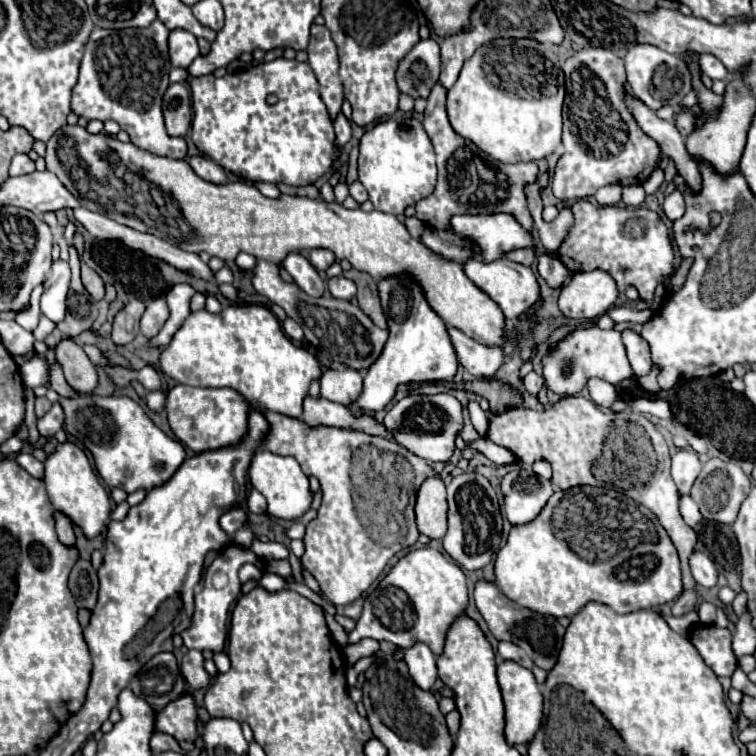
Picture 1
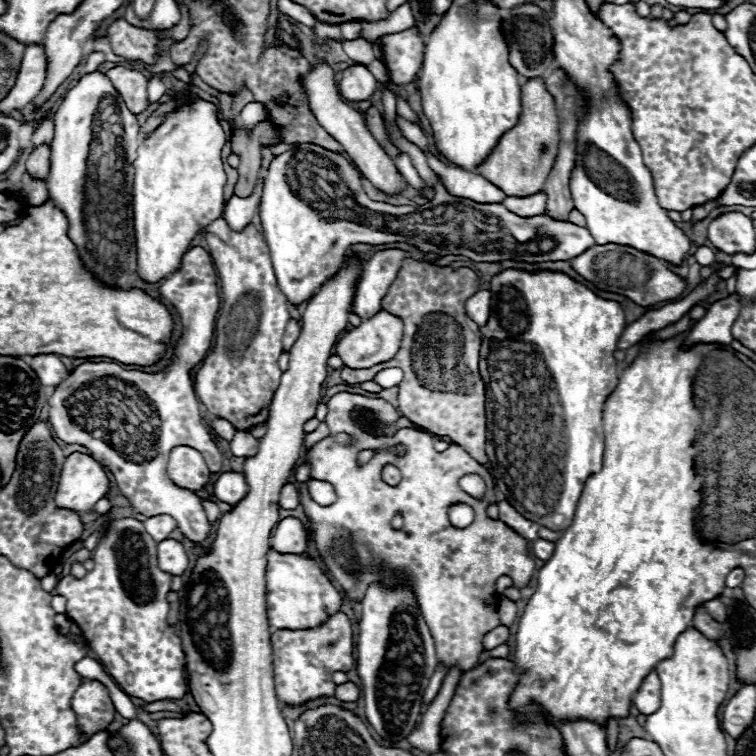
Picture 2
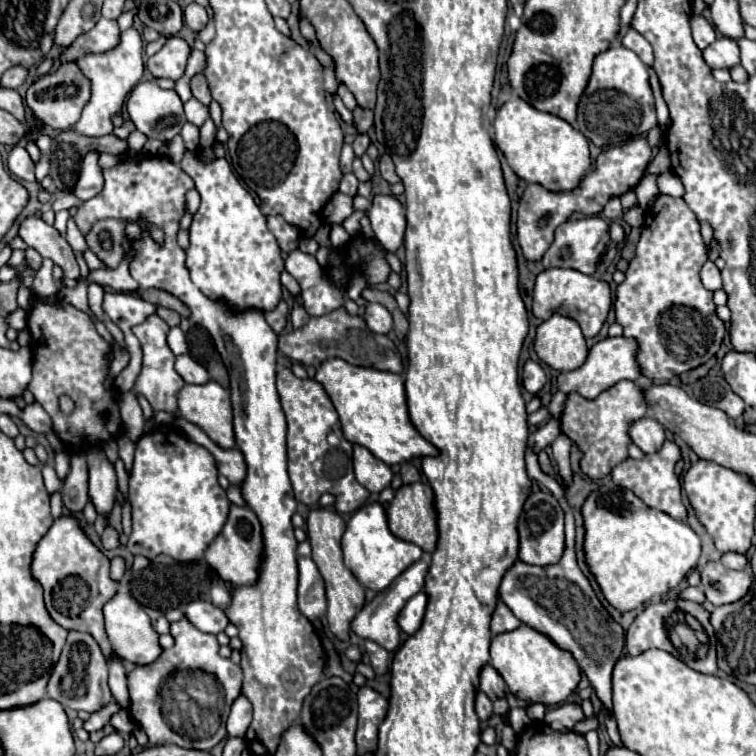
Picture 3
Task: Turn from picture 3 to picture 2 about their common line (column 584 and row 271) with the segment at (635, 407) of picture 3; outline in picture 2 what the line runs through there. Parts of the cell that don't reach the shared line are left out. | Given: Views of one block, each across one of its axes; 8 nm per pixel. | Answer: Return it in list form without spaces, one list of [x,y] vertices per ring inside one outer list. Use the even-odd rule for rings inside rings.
[[[404,262],[404,274],[398,274],[388,294],[382,300],[382,308],[404,320],[404,338],[398,354],[372,368],[352,370],[342,368],[342,380],[348,384],[372,382],[384,368],[402,368],[404,380],[400,382],[398,404],[402,416],[416,426],[438,434],[450,436],[454,444],[460,444],[476,462],[486,464],[486,412],[484,412],[484,382],[478,372],[480,328],[466,314],[466,300],[476,294],[478,274],[462,266],[458,270],[450,266],[436,266],[430,262]],[[446,286],[446,290],[440,290]],[[424,384],[424,386],[422,386]],[[432,388],[432,390],[428,390]],[[446,392],[470,392],[470,394],[446,394]]]

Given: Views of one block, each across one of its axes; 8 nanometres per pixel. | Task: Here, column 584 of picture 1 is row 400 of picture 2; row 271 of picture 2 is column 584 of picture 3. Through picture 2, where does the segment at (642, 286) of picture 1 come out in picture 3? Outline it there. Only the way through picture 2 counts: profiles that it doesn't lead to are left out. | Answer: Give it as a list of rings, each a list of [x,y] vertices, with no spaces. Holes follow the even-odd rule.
[[[586,216],[578,220],[566,220],[556,228],[556,238],[552,246],[546,250],[542,264],[544,268],[574,268],[584,274],[594,274],[598,268],[598,260],[608,244],[608,222],[600,216]]]

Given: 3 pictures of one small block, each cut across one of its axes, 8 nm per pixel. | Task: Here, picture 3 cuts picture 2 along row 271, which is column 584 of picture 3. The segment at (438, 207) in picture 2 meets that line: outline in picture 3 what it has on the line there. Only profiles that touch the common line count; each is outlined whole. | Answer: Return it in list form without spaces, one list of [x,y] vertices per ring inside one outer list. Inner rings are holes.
[[[548,268],[540,272],[536,278],[534,302],[532,302],[534,316],[540,320],[548,320],[552,314],[572,316],[572,320],[580,324],[586,340],[594,338],[600,332],[610,308],[612,308],[612,292],[610,292],[610,284],[604,280],[568,268]]]

